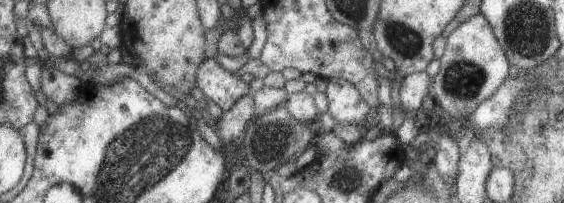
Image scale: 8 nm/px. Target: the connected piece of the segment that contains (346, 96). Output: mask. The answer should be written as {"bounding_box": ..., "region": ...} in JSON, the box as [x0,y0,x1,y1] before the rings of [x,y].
{"bounding_box":[325,78,374,124],"region":[[[344,78],[329,80],[325,94],[329,101],[328,113],[338,124],[370,123],[368,117],[374,112],[351,81]]]}

